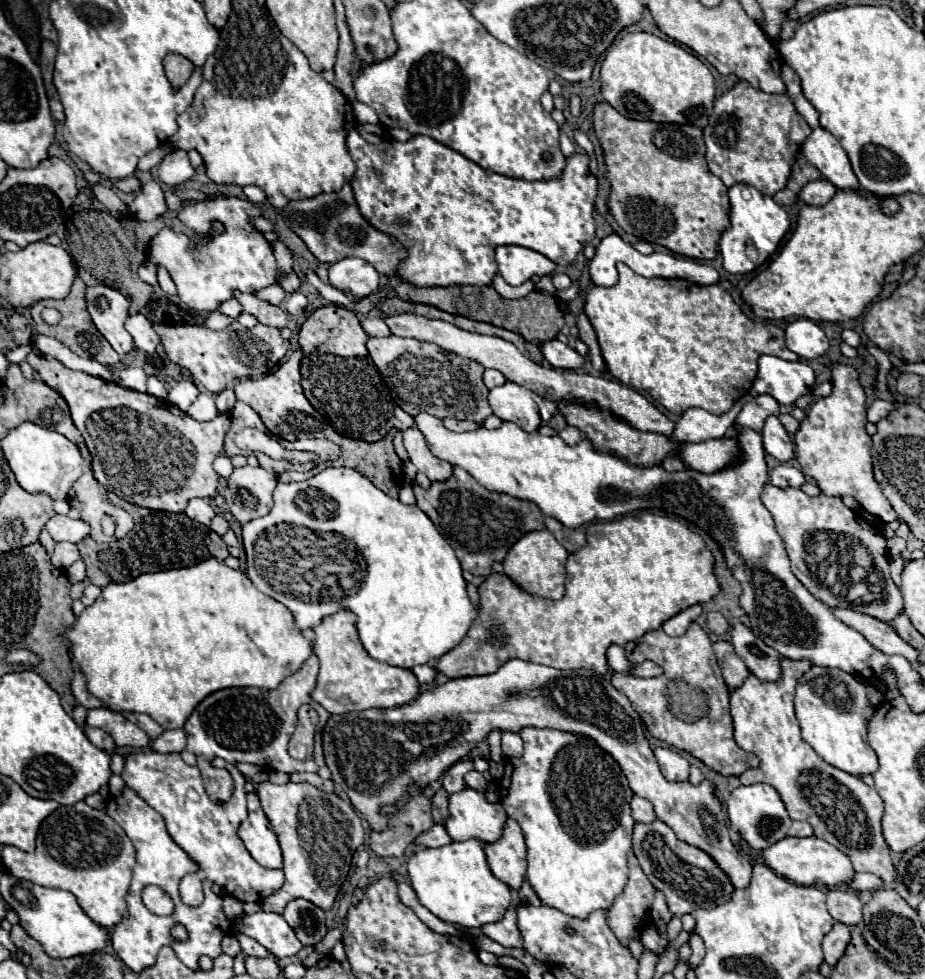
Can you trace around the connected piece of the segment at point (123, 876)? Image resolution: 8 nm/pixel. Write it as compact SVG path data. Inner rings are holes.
M83 800L73 806L59 806L41 824L39 836L37 836L37 850L33 854L23 854L15 846L3 846L1 860L7 872L17 878L23 878L47 888L61 888L75 894L81 910L101 928L111 930L127 916L125 896L129 892L129 882L131 882L131 874L135 866L135 848L131 840L127 838L127 834L123 832L123 828L113 818L109 818L103 810L95 810L87 806Z

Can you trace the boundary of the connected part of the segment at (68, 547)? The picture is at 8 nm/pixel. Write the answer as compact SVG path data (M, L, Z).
M59 542L55 546L55 552L51 556L51 562L55 568L61 568L61 570L67 570L75 560L79 560L79 550L75 544L71 542Z

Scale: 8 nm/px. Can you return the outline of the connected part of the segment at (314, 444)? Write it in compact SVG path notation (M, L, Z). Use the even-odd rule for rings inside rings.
M311 440L311 448L309 448L309 450L317 452L321 462L337 460L337 458L339 458L339 454L341 454L339 446L337 446L337 444L333 444L333 442L329 442L329 440Z

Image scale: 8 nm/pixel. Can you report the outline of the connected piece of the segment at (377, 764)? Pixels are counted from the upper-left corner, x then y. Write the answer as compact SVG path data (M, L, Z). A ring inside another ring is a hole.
M515 658L515 660L509 660L505 666L501 666L495 674L457 678L457 680L447 680L443 684L437 684L431 690L421 692L415 700L411 700L405 706L395 706L395 708L385 708L385 710L369 708L363 712L331 716L323 728L323 752L327 746L325 764L331 770L333 782L343 788L351 804L365 816L365 820L369 822L373 830L383 830L387 826L387 818L379 814L379 808L383 804L405 802L409 784L419 784L421 788L429 786L431 782L439 778L443 770L447 770L455 762L469 756L477 748L477 744L493 730L519 734L521 728L527 728L527 726L553 728L553 730L573 732L577 736L591 738L599 748L609 752L613 760L617 760L617 764L621 766L621 772L629 780L631 790L637 796L647 798L653 804L655 816L663 820L677 834L679 840L705 850L719 864L719 868L731 878L735 888L749 886L753 866L749 858L741 856L729 840L723 806L715 796L713 784L709 780L703 780L699 786L691 786L689 782L669 782L663 778L655 762L653 750L649 748L641 718L633 710L631 702L613 688L609 674L597 676L591 670L557 670L551 666L531 664L531 662L523 662Z

